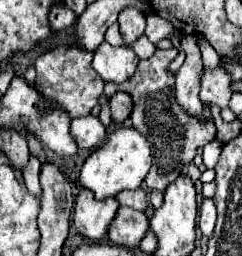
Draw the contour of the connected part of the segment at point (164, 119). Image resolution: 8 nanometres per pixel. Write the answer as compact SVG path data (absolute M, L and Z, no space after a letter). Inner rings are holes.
M172 47L168 51L158 49L150 59L138 63L138 69L132 75L132 79L128 79L126 83L120 83L120 85L106 83L106 87L104 87L106 97L112 97L118 91L126 91L132 95L132 99L134 99L134 111L130 115L132 127L136 131L140 131L152 145L152 169L148 171L144 183L150 189L160 189L160 191L164 191L164 187L168 187L168 183L172 183L180 177L182 169L192 163L198 147L216 139L216 125L212 119L210 103L204 103L202 115L192 119L192 115L188 115L184 111L184 107L180 107L180 103L176 103L176 95L172 95L172 83L176 83L176 75L168 67L176 57L178 57L176 47Z

